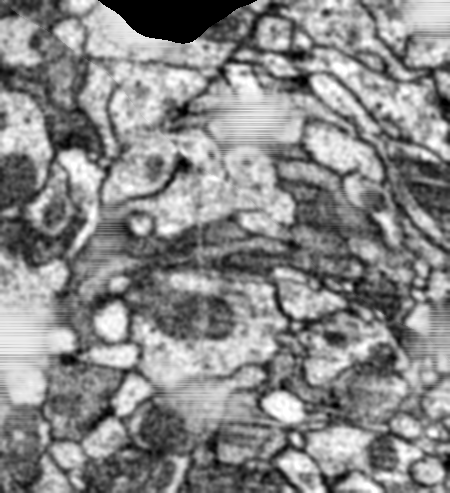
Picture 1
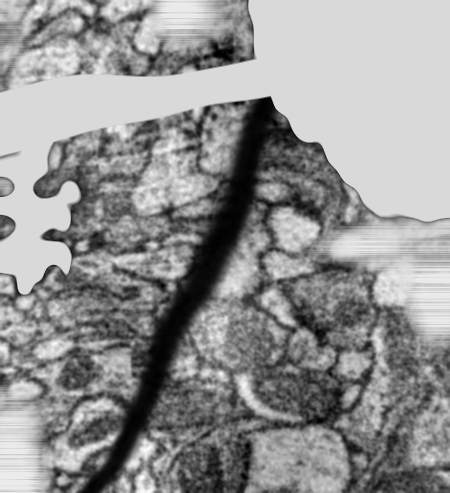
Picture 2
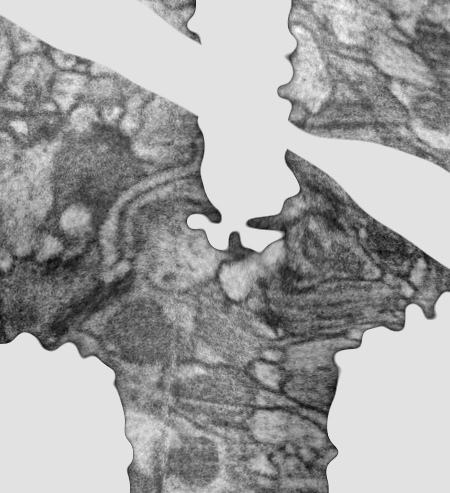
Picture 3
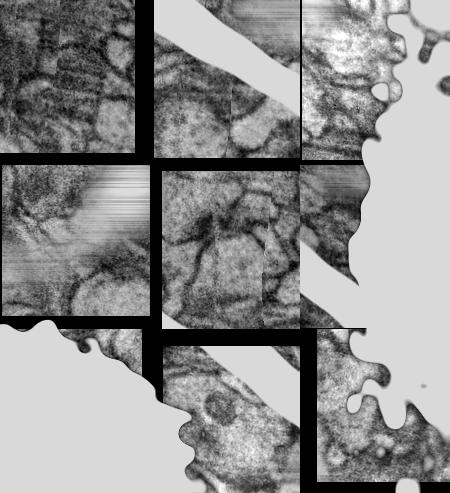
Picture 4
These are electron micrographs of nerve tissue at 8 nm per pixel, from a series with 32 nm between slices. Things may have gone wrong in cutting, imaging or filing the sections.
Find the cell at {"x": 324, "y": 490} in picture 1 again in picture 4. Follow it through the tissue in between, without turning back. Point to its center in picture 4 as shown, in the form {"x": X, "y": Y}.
{"x": 120, "y": 53}

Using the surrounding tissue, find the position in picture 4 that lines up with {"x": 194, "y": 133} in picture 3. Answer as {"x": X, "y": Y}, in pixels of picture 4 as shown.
{"x": 231, "y": 322}

